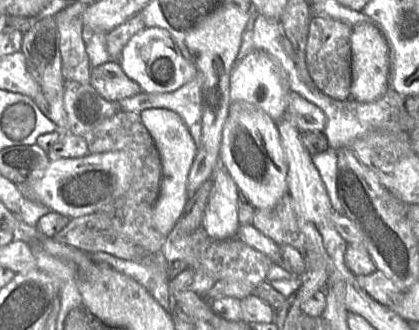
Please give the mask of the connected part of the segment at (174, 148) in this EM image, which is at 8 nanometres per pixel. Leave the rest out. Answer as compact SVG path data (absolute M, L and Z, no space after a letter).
M150 108L140 113L141 120L151 135L162 164L162 181L153 211L153 224L166 238L179 223L188 201L187 181L197 153L197 146L181 117L165 108Z

